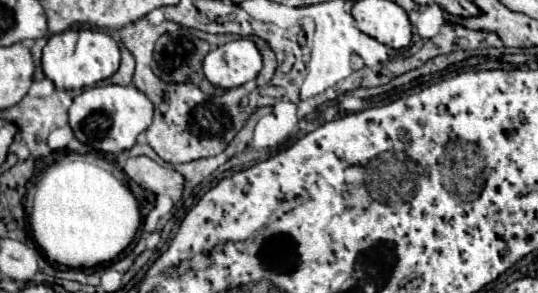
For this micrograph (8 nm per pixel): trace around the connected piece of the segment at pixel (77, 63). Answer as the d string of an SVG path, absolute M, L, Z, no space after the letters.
M66 30L52 34L42 50L42 70L58 90L82 90L110 78L120 66L116 40L98 30Z

